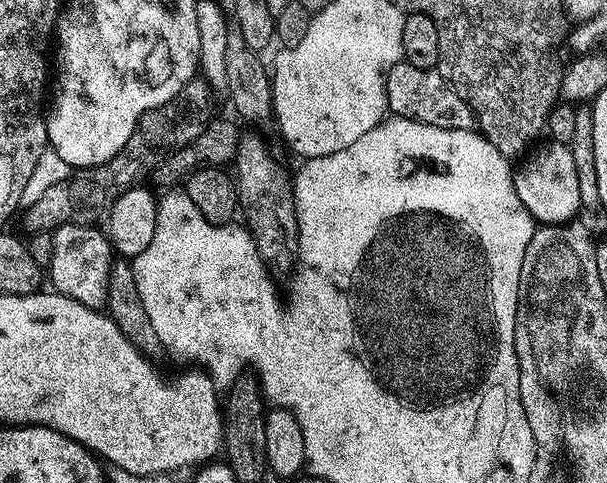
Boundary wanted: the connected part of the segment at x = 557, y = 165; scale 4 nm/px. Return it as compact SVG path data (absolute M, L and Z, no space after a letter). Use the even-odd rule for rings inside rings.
M545 141L542 147L534 146L520 160L521 164L516 164L513 172L513 184L515 185L515 193L519 197L519 201L523 201L523 205L533 214L534 220L541 225L560 225L574 218L576 211L582 210L581 198L579 197L579 173L575 173L575 157L573 156L573 148L568 143L554 143Z

